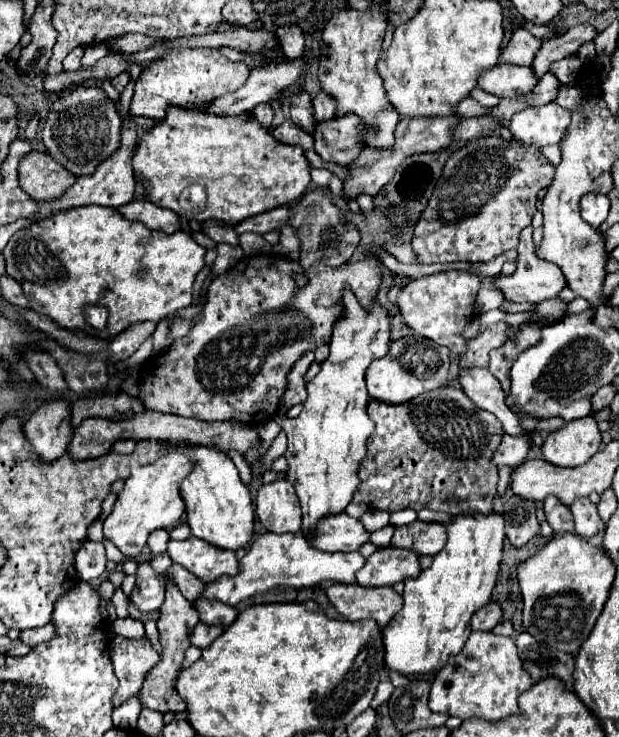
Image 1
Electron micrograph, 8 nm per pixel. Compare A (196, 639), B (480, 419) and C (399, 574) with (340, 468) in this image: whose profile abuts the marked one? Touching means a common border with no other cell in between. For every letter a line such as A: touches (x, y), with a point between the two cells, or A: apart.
A: apart
B: touches (365, 448)
C: apart

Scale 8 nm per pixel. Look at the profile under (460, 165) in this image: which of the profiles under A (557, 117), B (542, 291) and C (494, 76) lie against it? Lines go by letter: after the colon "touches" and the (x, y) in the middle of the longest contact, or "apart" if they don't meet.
A: touches (526, 144)
B: touches (519, 235)
C: apart

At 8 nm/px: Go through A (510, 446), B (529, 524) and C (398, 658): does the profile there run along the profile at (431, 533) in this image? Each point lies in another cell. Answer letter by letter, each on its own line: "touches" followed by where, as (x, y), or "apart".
A: apart
B: apart
C: touches (445, 542)

